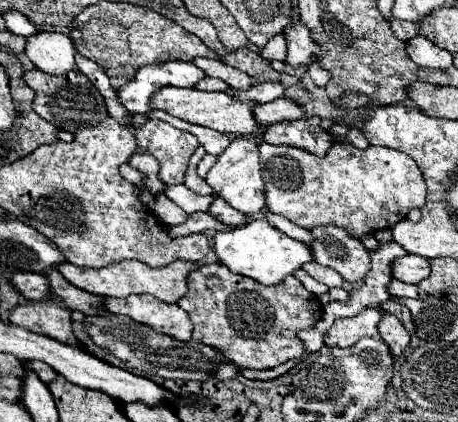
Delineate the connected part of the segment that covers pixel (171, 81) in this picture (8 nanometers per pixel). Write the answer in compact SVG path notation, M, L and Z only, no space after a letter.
M167 61L139 67L125 87L115 89L119 103L133 115L145 113L153 93L161 87L193 87L205 73L191 61Z

